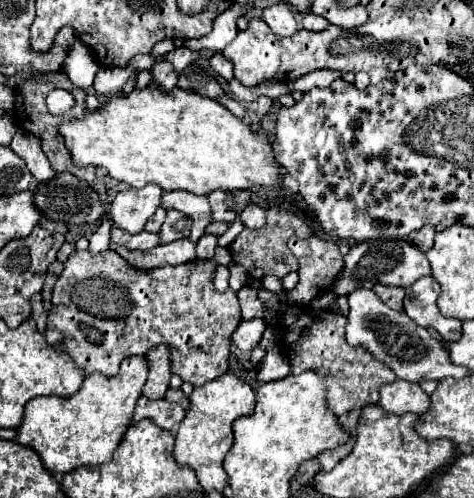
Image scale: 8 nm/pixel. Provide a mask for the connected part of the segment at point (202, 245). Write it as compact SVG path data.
M205 234L205 236L197 242L197 258L201 258L201 260L213 258L215 246L217 246L217 236L215 236L215 234Z

